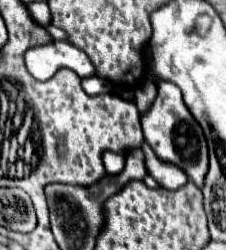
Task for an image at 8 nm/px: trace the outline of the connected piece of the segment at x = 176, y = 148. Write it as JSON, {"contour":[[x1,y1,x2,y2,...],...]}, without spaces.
{"contour":[[159,79,155,83,157,83,157,97,155,97,151,109,141,119,145,141,153,147,153,151,157,153,159,159,179,165,189,175,189,179,201,187,207,165,209,165,205,135,199,127,199,123,193,119,193,115,185,107,185,103,181,99,181,91,173,83,163,81,163,79]]}

